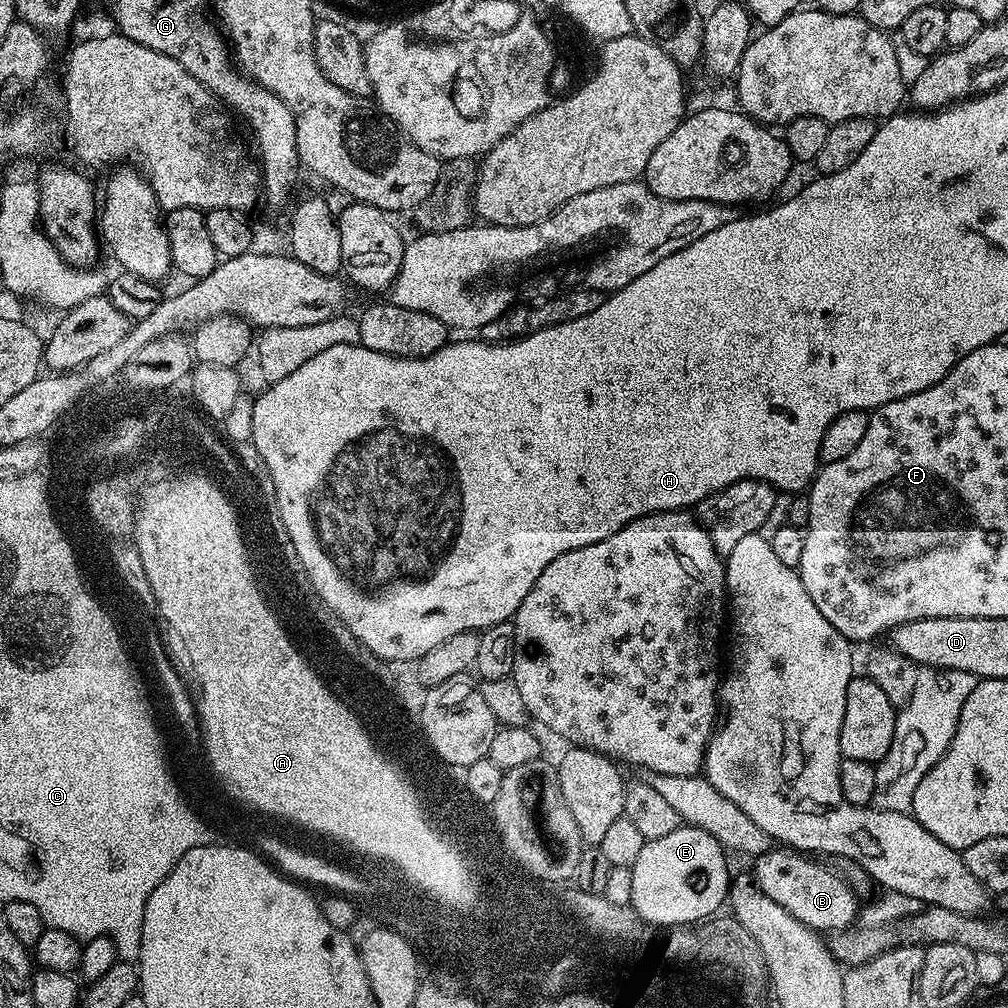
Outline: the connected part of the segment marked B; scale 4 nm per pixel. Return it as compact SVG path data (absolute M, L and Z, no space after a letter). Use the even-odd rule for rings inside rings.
M784 846L777 847L755 857L754 883L766 894L766 898L774 898L774 902L778 902L782 910L794 914L794 918L798 918L798 922L802 922L807 928L821 934L835 934L853 927L857 923L856 893L839 871L831 872L826 865L819 864L816 860L819 859Z

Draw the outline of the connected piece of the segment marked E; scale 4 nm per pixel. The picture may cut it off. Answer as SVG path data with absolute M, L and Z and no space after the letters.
M691 826L675 828L666 838L645 842L638 862L631 867L633 910L649 926L692 926L715 917L730 896L727 858L725 848L713 836Z

